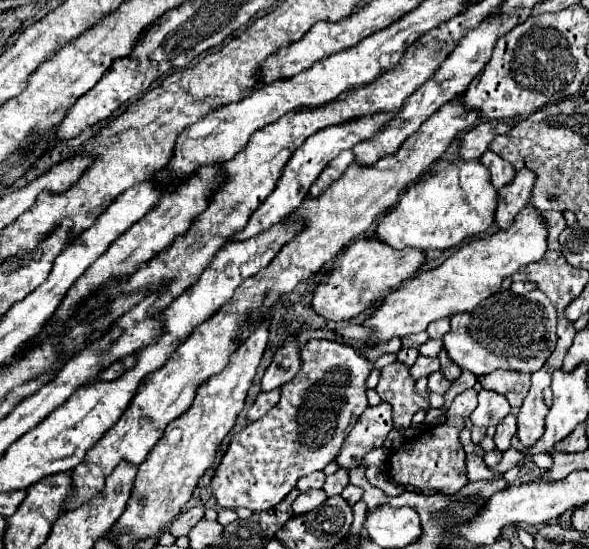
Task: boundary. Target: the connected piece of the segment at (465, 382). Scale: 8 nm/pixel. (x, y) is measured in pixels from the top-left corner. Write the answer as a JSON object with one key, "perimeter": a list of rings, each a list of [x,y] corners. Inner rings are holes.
{"perimeter":[[[462,369],[462,375],[452,383],[452,387],[448,389],[448,393],[444,395],[444,397],[446,397],[444,407],[448,407],[448,405],[454,401],[454,397],[456,397],[456,395],[460,395],[460,393],[462,393],[462,391],[466,391],[466,389],[470,389],[470,387],[472,387],[476,382],[477,377],[473,373]]]}

